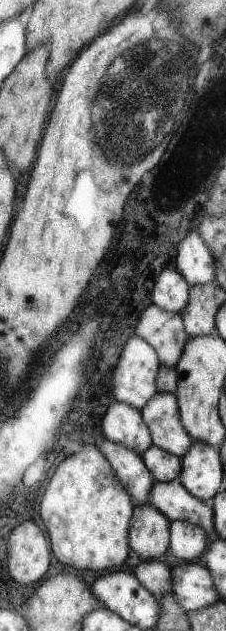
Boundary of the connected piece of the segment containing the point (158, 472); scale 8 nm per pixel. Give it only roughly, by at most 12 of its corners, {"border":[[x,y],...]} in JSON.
{"border":[[155,444],[142,454],[156,481],[179,479],[181,458]]}

